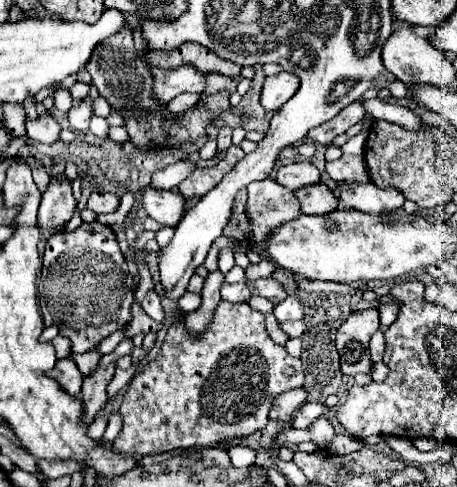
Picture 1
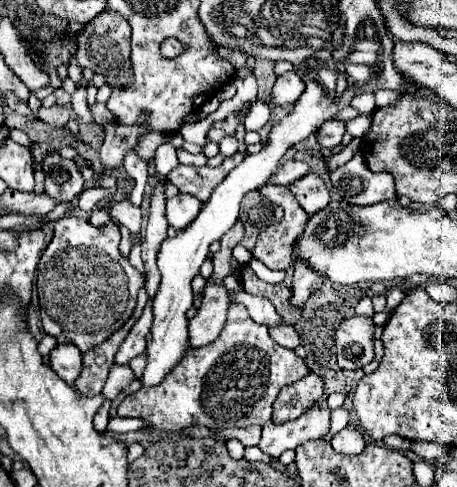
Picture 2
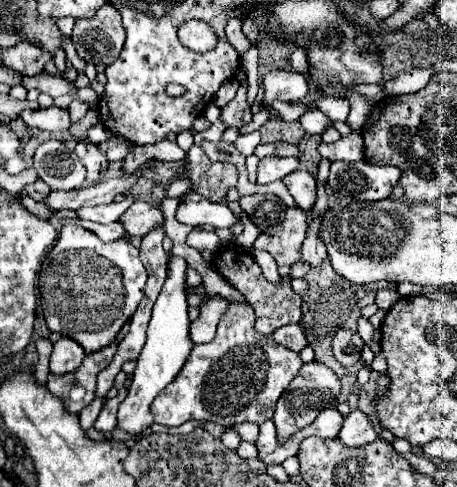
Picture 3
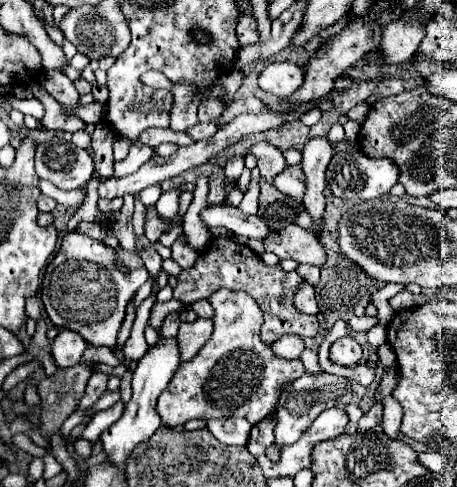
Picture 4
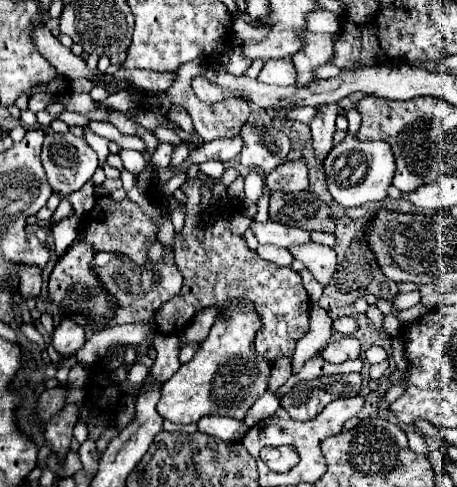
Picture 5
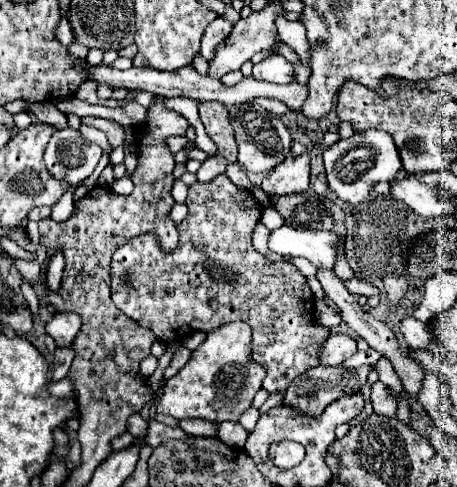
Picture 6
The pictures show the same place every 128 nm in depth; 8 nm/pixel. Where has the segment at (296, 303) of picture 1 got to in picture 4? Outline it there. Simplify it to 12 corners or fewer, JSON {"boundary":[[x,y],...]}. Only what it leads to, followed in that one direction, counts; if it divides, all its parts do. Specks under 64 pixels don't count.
{"boundary":[[326,138],[302,150],[304,206],[312,236],[320,236],[326,210],[326,166],[334,150]]}

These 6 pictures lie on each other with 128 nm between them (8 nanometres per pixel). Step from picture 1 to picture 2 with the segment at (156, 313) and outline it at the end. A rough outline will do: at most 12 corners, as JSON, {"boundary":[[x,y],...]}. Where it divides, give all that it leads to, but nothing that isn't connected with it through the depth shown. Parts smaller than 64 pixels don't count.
{"boundary":[[148,298],[140,320],[130,328],[114,356],[114,364],[128,364],[144,352],[152,326]]}

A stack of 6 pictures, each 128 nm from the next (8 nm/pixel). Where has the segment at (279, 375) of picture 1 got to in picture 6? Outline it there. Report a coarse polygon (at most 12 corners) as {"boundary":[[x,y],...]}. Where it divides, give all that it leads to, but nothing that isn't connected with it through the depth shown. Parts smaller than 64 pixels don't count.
{"boundary":[[230,322],[166,380],[156,412],[238,420],[266,370]]}

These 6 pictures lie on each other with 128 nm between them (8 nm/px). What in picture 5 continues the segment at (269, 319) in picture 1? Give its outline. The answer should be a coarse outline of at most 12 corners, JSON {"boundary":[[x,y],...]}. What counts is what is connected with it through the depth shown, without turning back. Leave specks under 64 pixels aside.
{"boundary":[[278,356],[268,390],[278,390],[292,376],[290,358]]}

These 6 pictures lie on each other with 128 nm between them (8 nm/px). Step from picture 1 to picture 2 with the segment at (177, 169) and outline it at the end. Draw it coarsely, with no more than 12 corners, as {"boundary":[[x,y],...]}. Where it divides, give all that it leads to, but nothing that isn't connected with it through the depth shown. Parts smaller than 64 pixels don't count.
{"boundary":[[164,184],[152,188],[150,218],[142,242],[142,260],[148,274],[148,296],[160,284],[156,252],[166,238]]}

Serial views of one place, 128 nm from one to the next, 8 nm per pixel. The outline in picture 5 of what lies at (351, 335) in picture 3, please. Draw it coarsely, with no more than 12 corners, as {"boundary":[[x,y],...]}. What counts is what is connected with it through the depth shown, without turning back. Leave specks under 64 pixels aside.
{"boundary":[[356,338],[330,342],[322,358],[332,364],[356,360],[360,342]]}

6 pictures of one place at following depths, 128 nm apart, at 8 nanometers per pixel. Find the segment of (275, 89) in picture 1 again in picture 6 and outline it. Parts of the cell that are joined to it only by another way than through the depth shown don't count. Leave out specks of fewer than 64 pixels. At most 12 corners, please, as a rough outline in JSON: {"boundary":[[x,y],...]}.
{"boundary":[[280,54],[254,64],[252,78],[290,84],[294,66]]}

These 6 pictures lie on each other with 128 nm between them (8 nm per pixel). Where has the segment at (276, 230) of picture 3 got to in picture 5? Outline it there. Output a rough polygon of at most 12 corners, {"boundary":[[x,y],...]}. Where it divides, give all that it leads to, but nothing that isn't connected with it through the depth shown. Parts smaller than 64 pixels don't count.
{"boundary":[[310,240],[290,246],[322,286],[336,272],[336,252]]}

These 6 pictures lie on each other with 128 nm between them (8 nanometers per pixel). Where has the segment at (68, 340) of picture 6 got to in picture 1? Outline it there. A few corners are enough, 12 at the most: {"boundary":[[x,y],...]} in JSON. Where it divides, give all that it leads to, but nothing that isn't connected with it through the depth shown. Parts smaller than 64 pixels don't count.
{"boundary":[[70,358],[46,372],[70,396],[80,396],[82,372]]}

